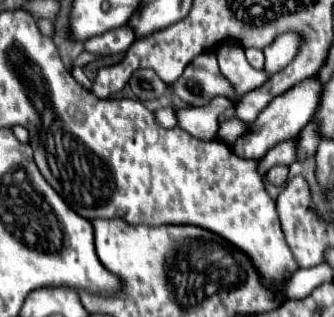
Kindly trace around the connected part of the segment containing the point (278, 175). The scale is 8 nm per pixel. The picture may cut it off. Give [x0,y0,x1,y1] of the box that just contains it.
[267,166,289,186]

